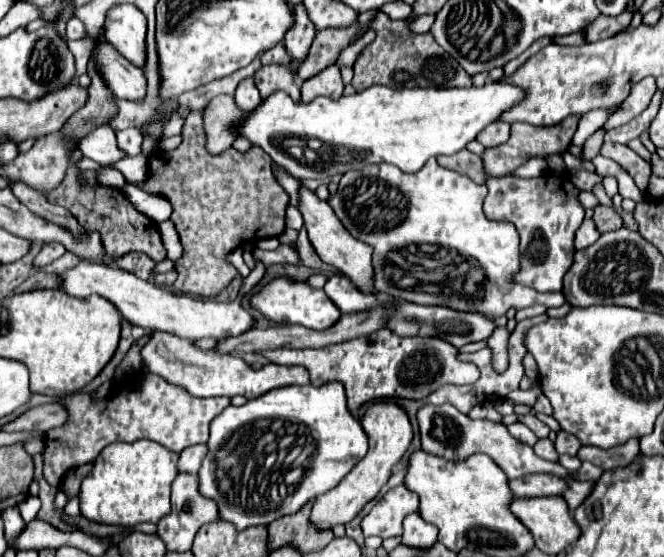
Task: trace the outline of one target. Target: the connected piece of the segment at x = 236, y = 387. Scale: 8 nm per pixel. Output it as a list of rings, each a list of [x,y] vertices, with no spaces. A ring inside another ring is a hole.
[[[155,332],[147,346],[141,350],[143,362],[149,372],[159,374],[173,386],[185,388],[191,396],[209,398],[209,396],[245,396],[247,400],[259,398],[265,392],[281,386],[303,386],[309,384],[309,373],[301,366],[279,366],[267,364],[261,370],[253,370],[243,358],[233,354],[221,354],[217,350],[201,350],[193,340],[179,338],[169,332]]]

